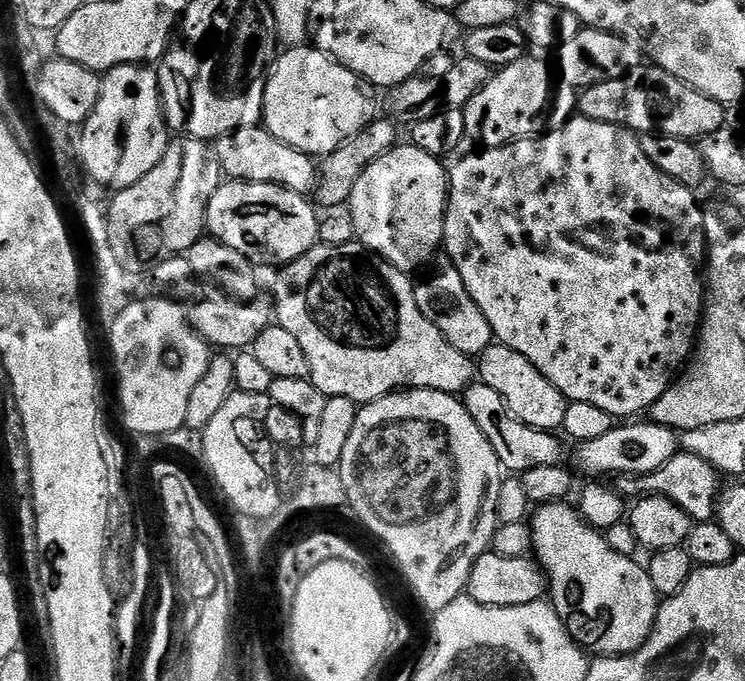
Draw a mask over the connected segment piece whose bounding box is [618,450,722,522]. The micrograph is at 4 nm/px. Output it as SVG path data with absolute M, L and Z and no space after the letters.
M677 451L666 466L645 476L626 476L619 481L618 491L625 498L661 496L674 502L693 522L708 522L715 517L716 502L722 491L721 473L692 453Z

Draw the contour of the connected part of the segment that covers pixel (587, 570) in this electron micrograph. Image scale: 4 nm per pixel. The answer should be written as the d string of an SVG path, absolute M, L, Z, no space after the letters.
M557 502L554 504L542 504L539 505L531 513L530 516L530 535L532 537L532 552L534 553L534 559L537 564L540 565L540 570L544 574L546 581L547 591L550 593L551 607L555 608L557 614L560 615L560 619L566 622L566 627L572 639L580 645L581 648L587 650L589 653L595 654L597 657L601 656L629 656L632 652L636 652L646 642L646 638L650 634L650 630L654 626L656 621L656 610L658 607L658 597L654 590L654 582L650 582L648 577L648 569L643 563L635 564L635 559L623 556L613 551L609 546L607 539L597 529L591 528L586 521L584 521L579 511L575 507L571 508L571 503Z

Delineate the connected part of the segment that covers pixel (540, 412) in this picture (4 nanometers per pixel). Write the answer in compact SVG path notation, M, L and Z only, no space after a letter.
M492 343L478 357L478 380L479 383L490 386L490 390L502 398L509 412L521 424L550 433L563 429L568 409L564 396L533 364L526 362L522 354L510 350L502 343Z

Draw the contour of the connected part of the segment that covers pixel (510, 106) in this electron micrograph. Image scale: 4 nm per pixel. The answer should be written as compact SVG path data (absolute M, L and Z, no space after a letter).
M525 58L514 62L510 66L499 69L495 74L489 75L486 86L470 98L470 102L462 109L464 113L464 131L469 137L481 140L484 148L501 148L503 144L512 144L516 140L535 138L553 126L567 124L573 119L578 108L578 96L573 89L564 86L561 92L552 96L552 76L548 68L540 60Z

